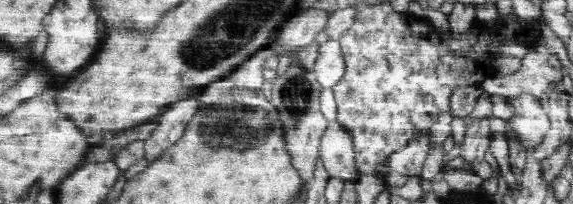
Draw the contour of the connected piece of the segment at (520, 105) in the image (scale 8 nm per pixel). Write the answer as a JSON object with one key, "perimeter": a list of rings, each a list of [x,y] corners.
{"perimeter":[[[520,95],[513,101],[516,115],[510,119],[510,127],[518,131],[526,148],[540,146],[545,135],[552,131],[547,112],[532,95]]]}

